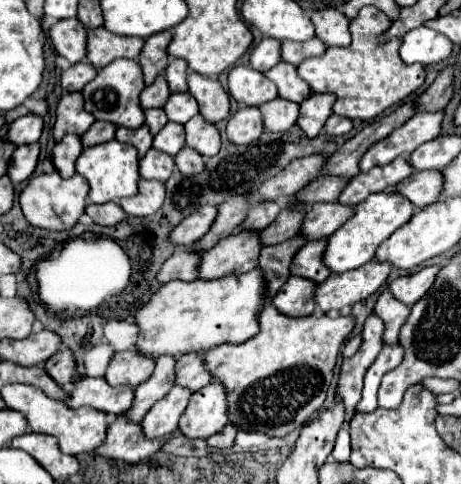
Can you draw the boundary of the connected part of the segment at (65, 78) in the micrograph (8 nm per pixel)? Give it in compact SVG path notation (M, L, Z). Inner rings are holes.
M87 61L75 63L61 73L61 87L65 91L81 91L83 85L95 79L95 75L97 75L97 69L91 63Z

